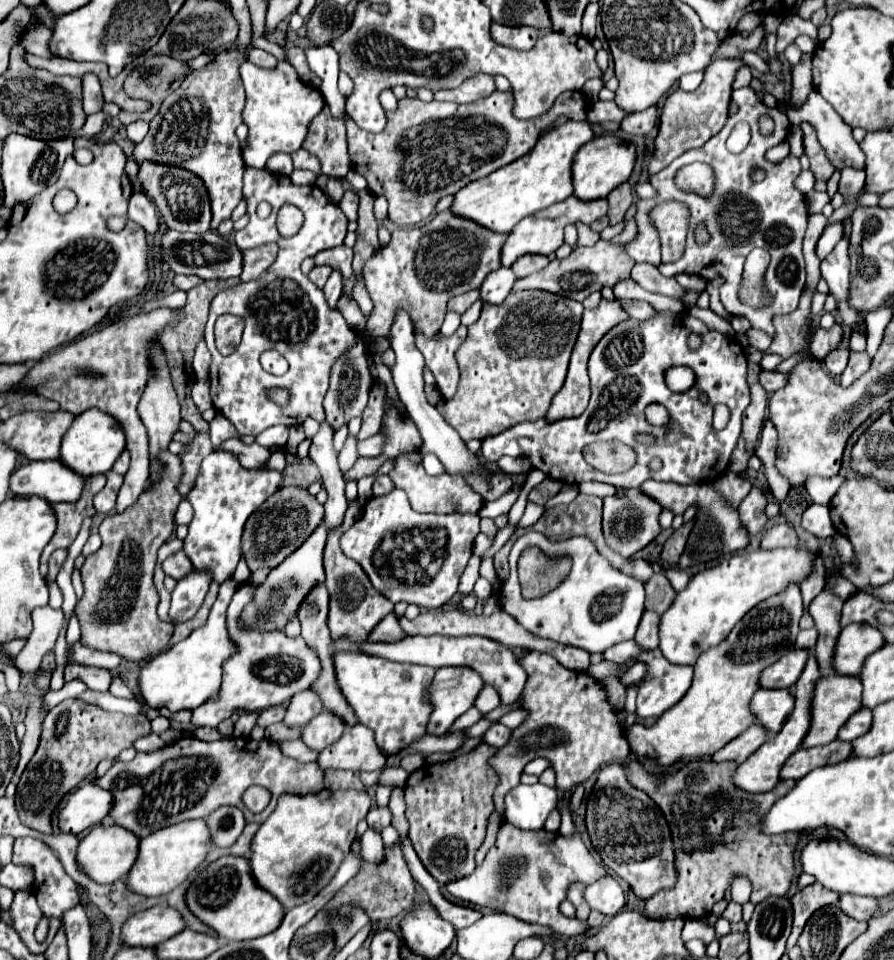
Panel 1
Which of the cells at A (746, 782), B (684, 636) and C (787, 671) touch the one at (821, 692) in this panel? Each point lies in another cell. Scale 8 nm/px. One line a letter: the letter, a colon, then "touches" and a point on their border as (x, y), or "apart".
A: touches (809, 712)
B: apart
C: apart

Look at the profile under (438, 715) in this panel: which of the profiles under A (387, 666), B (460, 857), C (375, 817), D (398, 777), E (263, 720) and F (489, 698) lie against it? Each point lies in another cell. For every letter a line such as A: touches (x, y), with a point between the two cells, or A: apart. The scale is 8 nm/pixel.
A: touches (428, 700)
B: apart
C: apart
D: apart
E: apart
F: touches (477, 695)

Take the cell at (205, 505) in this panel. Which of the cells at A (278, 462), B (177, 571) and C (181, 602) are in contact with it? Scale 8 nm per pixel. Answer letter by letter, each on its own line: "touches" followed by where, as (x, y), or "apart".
A: touches (270, 470)
B: touches (188, 558)
C: touches (204, 570)

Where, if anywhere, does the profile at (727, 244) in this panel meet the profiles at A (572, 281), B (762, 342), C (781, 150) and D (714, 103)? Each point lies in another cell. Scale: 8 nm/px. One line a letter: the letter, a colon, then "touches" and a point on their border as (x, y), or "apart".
A: touches (628, 255)
B: touches (761, 332)
C: touches (772, 147)
D: touches (692, 149)

